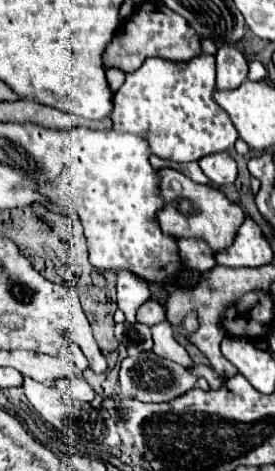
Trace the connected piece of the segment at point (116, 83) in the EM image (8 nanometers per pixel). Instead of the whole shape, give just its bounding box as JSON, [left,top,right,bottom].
[106,68,126,94]

